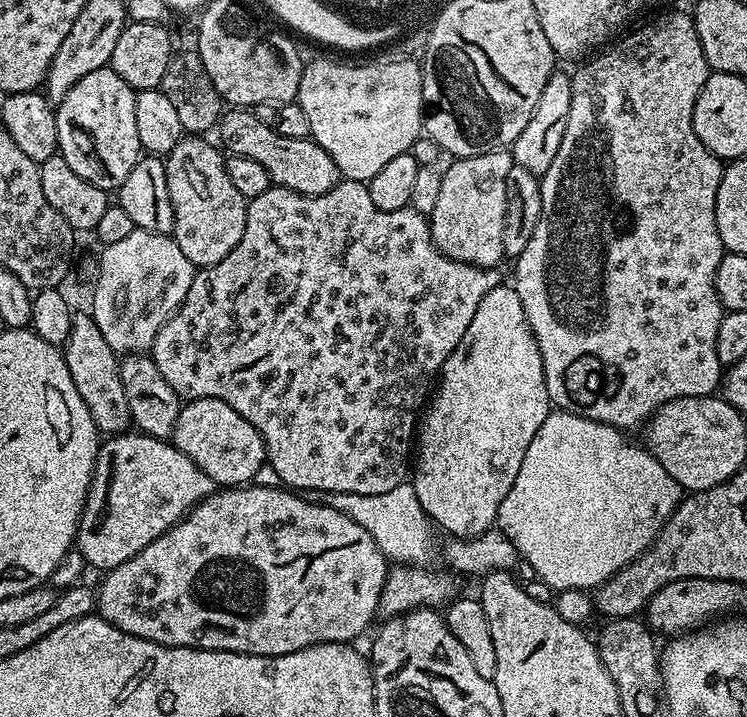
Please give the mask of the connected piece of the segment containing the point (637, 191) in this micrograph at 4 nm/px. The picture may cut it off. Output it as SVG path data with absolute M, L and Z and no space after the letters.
M668 12L642 25L625 40L619 40L581 63L577 67L581 68L571 73L570 118L566 118L566 134L562 134L562 146L558 146L558 155L554 157L550 170L546 170L546 174L540 177L542 214L538 218L538 226L534 226L534 235L530 237L526 250L515 257L514 287L522 301L522 310L526 310L526 322L542 354L549 401L559 411L573 412L582 418L596 420L599 424L629 430L639 424L640 427L647 425L653 414L666 402L687 396L711 396L721 387L718 326L726 309L720 305L714 274L726 251L716 225L716 199L724 168L720 157L700 141L698 134L694 134L694 106L710 75L706 54L702 54L702 42L698 38L695 19L689 13L687 16L684 12Z

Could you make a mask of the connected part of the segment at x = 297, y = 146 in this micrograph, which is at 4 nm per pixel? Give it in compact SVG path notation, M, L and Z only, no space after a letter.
M240 106L225 111L220 117L219 132L219 143L225 153L254 158L254 162L266 166L266 174L270 174L277 188L289 188L298 194L317 196L326 194L326 190L334 190L334 186L342 179L338 166L334 166L334 158L330 158L330 154L326 154L326 150L322 150L322 146L318 146L315 140L282 138L282 134L274 134L266 122L258 122L255 111Z

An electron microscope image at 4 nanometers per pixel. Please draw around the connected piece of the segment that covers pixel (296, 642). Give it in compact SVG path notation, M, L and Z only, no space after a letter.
M260 482L251 486L224 486L207 496L173 528L154 538L146 550L134 554L134 558L122 562L122 566L111 569L105 575L108 577L98 587L99 616L126 634L134 634L155 644L165 644L168 648L205 648L211 652L245 652L248 656L281 656L294 654L315 644L356 642L368 627L373 627L372 619L380 612L380 595L388 577L389 561L367 530L358 526L358 522L340 511L339 507L311 504L308 501L311 499L287 487L275 487L263 488Z

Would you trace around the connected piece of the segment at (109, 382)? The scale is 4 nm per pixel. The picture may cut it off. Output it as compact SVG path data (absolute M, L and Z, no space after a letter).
M77 311L73 315L70 334L62 345L62 351L70 370L70 378L74 378L74 386L78 386L82 402L86 402L90 418L94 418L96 431L101 434L123 434L129 431L133 409L126 402L126 390L122 390L118 354L112 349L110 342L102 338L98 322L94 322L94 318L87 311Z

